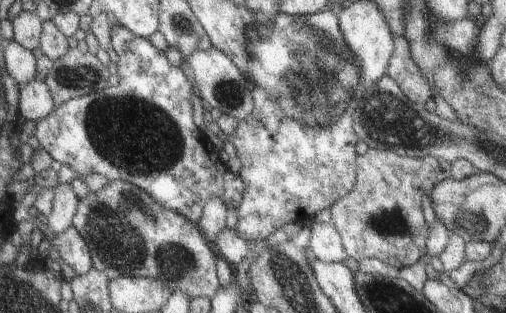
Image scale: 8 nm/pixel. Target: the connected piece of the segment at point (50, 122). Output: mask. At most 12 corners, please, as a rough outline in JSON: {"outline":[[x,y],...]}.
{"outline":[[125,26],[119,86],[59,104],[41,148],[198,224],[247,186],[195,82]]}

